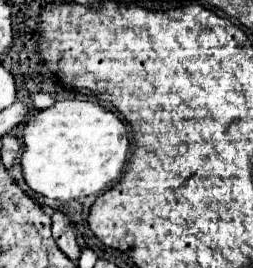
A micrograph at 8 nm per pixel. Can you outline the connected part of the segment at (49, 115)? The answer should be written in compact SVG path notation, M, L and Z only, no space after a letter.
M56 101L52 107L34 113L24 125L22 139L24 181L34 193L58 201L106 191L120 179L130 149L126 125L112 111L90 101Z

